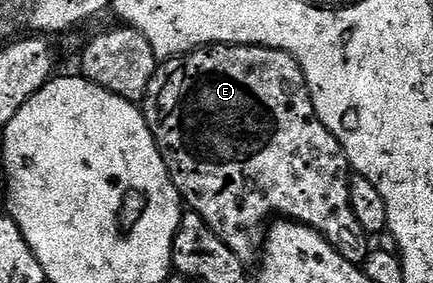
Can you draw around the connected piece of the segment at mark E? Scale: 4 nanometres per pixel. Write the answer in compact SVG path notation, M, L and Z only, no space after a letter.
M206 45L194 49L191 53L174 55L158 64L155 75L147 87L143 112L151 135L163 155L163 163L179 191L182 202L192 212L199 214L207 223L207 227L211 227L211 231L215 231L215 235L219 235L219 239L223 239L223 243L227 243L227 247L231 247L231 251L235 251L235 255L239 255L241 261L252 263L258 260L265 244L266 230L263 226L270 220L269 213L277 213L273 215L311 226L317 233L326 237L352 265L360 266L367 259L371 248L371 237L363 231L363 227L359 227L359 219L355 219L355 211L351 211L349 160L339 139L335 139L333 132L317 118L303 71L291 55L262 45Z

